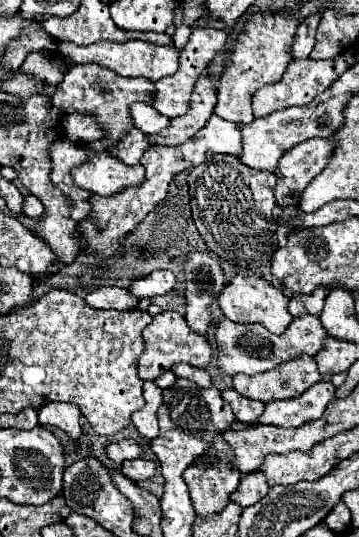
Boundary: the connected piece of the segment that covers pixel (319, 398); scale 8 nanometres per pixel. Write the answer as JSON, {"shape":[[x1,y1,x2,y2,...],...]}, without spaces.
{"shape":[[318,382,298,398,268,402,256,424,272,424,280,428,304,426,324,414,326,404,334,400,334,390,334,384]]}

